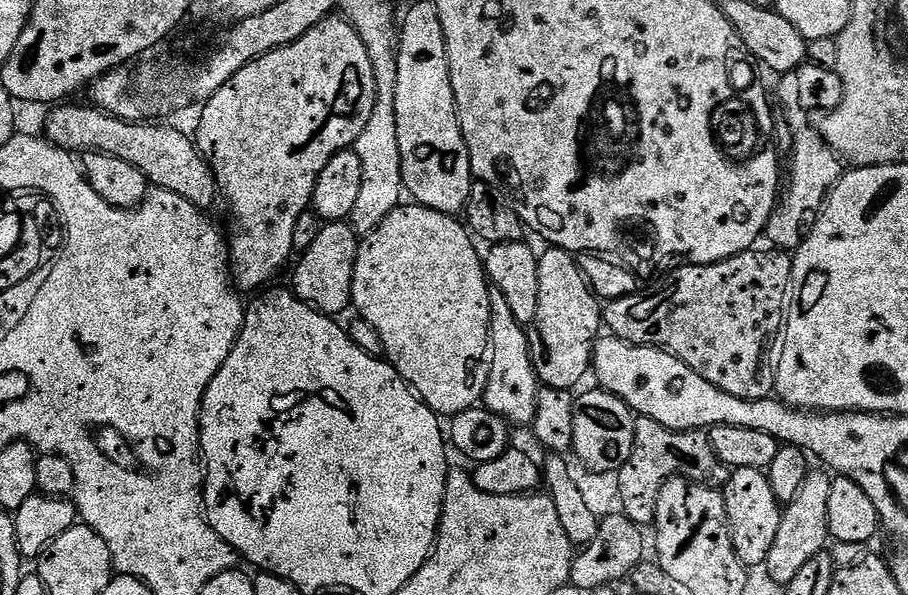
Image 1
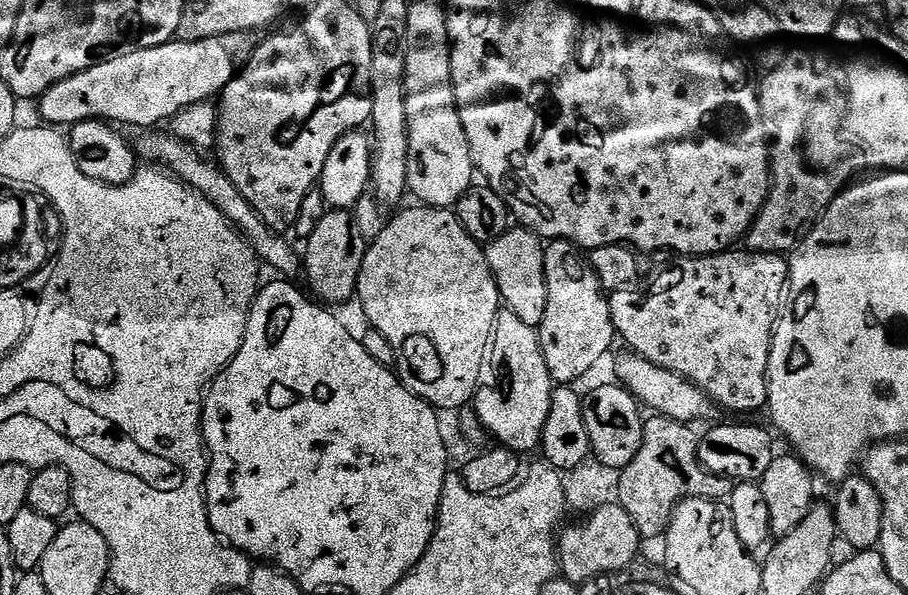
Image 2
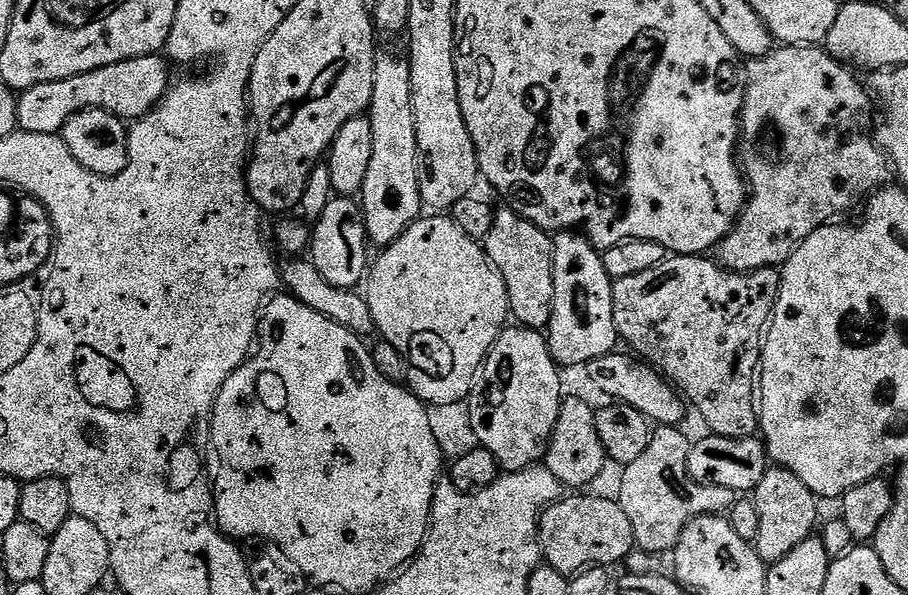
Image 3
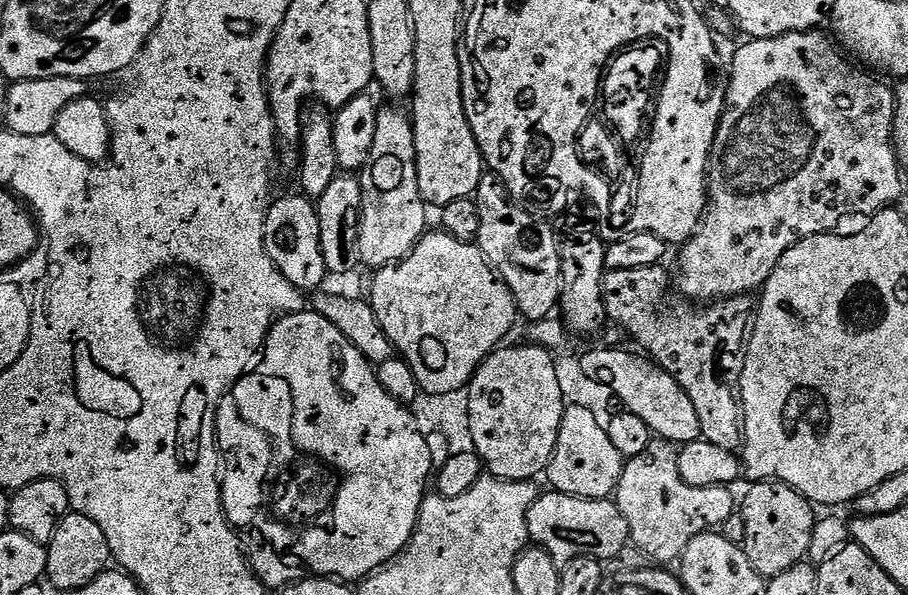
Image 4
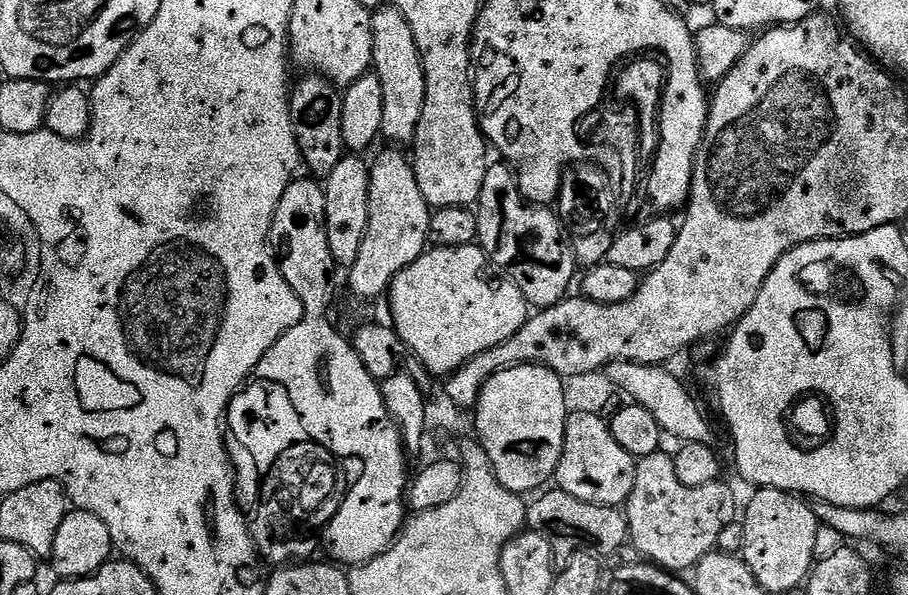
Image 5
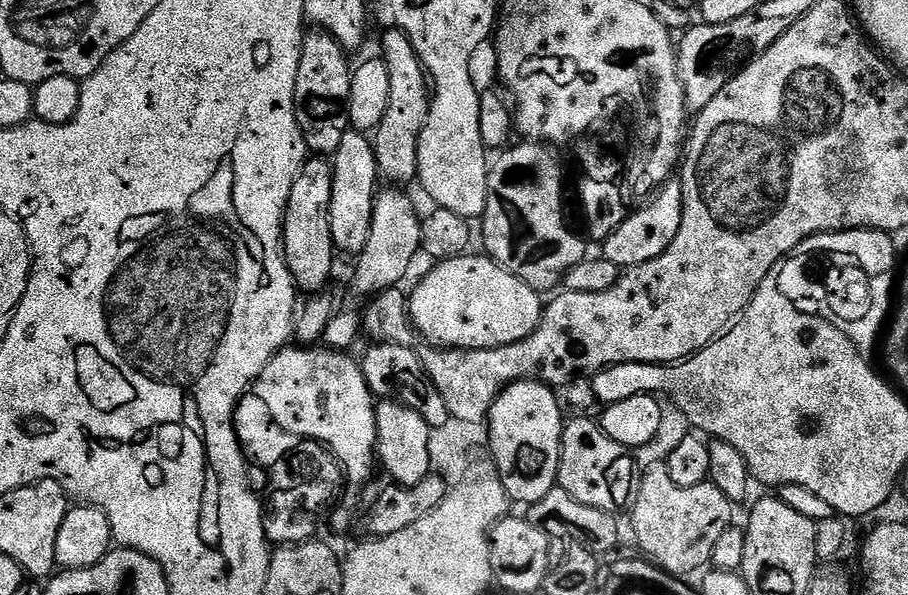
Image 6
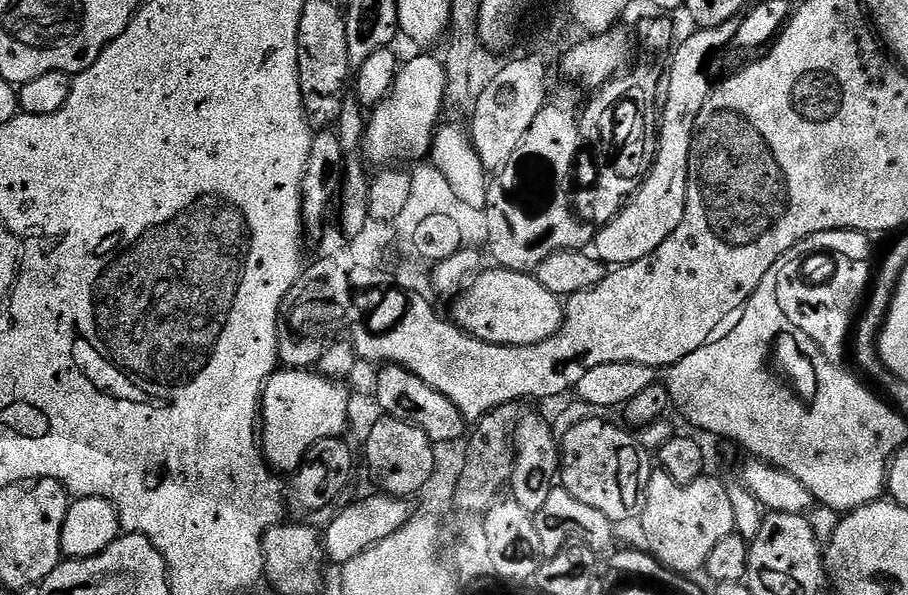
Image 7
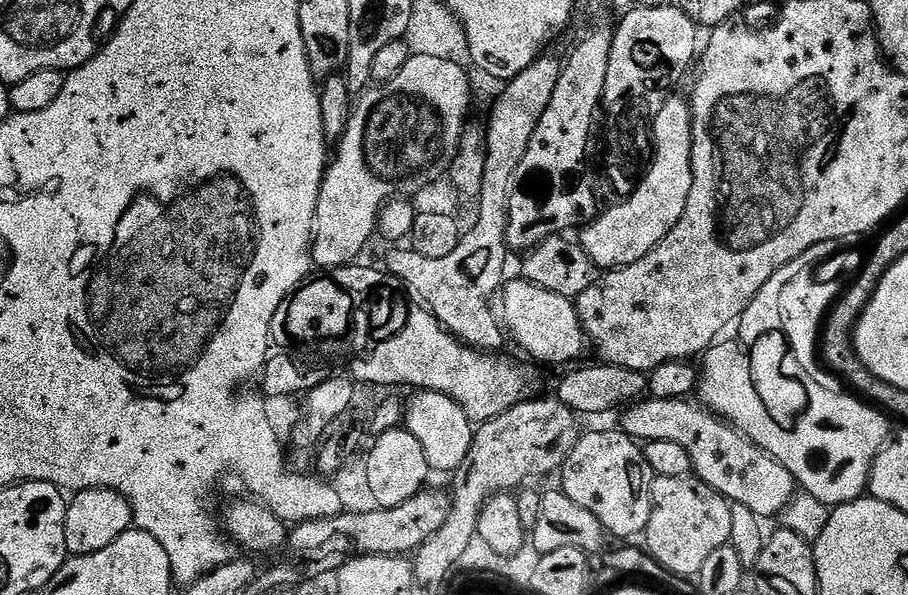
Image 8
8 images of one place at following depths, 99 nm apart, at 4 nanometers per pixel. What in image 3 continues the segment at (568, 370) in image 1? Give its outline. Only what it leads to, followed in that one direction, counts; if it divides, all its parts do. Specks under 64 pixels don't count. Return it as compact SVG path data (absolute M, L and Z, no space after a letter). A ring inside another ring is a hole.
M565 230L552 236L552 261L554 262L554 306L546 329L549 352L557 365L565 369L579 369L592 359L611 353L618 344L614 326L613 279L606 274L603 255L579 230Z

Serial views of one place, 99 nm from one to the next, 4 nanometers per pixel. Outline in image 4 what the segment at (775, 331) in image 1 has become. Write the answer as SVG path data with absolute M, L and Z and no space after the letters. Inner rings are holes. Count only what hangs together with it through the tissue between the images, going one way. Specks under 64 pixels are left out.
M664 266L655 268L639 268L638 270L614 270L605 271L604 274L604 310L609 321L612 320L620 328L625 328L638 343L641 344L643 351L647 353L664 371L668 371L682 386L691 402L694 402L695 413L698 414L699 425L701 426L701 437L706 442L719 446L721 450L730 450L739 453L744 446L744 409L740 406L740 375L744 369L744 350L748 343L750 329L754 323L754 300L751 295L747 296L729 296L727 300L717 300L709 303L707 306L697 306L692 302L683 302L684 304L668 304L668 272Z

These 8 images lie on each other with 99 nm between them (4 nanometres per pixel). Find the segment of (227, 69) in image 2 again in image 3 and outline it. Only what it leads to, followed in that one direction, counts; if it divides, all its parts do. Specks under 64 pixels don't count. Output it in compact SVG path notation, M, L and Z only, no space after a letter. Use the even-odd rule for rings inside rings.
M163 55L139 56L114 66L102 66L86 74L74 74L74 78L62 78L58 82L42 82L33 88L25 88L16 102L16 123L19 131L30 134L63 133L66 122L74 114L87 108L101 108L125 122L135 122L152 111L168 93L168 68Z

